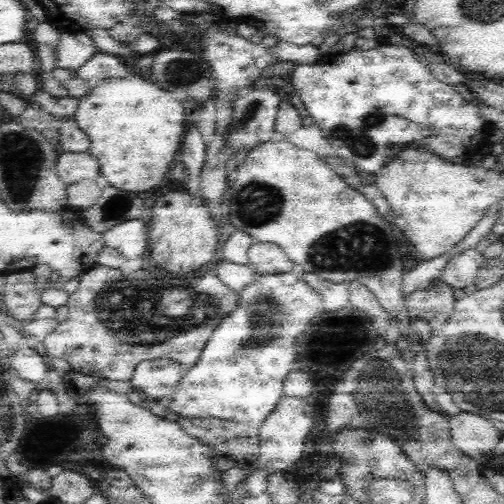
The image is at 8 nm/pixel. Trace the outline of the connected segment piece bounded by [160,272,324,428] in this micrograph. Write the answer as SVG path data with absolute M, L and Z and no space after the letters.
M294 272L258 274L238 295L239 305L214 327L199 361L178 381L168 402L168 410L160 411L186 418L221 418L259 428L274 410L283 395L286 374L296 362L296 340L304 334L308 322L322 312L324 301L320 293L316 293L300 276L296 278Z

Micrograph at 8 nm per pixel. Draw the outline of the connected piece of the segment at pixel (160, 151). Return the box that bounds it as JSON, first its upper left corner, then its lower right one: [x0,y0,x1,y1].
[74,71,190,193]

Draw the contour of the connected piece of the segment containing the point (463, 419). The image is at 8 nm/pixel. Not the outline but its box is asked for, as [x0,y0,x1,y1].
[447,412,501,465]

